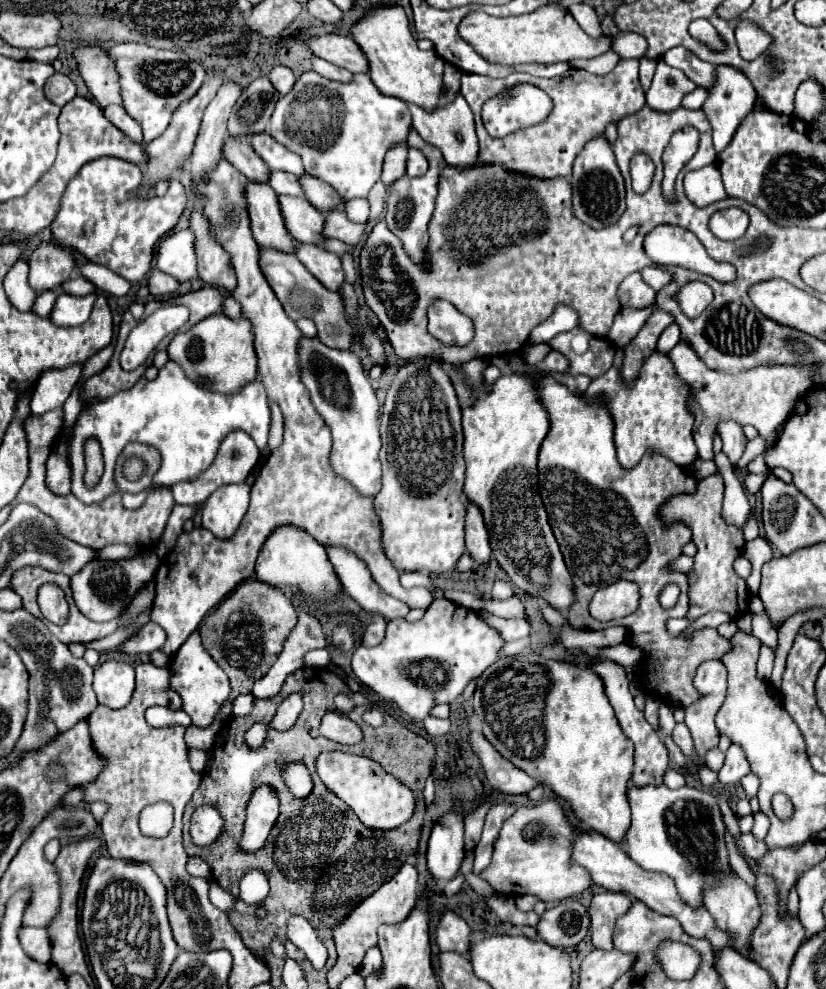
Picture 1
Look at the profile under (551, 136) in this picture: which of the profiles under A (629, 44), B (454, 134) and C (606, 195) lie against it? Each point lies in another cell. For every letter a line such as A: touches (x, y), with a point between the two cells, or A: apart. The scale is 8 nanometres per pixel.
A: touches (630, 58)
B: touches (474, 125)
C: touches (581, 149)

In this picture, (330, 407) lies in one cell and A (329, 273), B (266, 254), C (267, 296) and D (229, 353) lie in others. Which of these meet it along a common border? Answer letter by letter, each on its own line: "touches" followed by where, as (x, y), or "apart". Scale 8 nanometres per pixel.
A: apart
B: touches (329, 346)
C: touches (327, 427)
D: apart

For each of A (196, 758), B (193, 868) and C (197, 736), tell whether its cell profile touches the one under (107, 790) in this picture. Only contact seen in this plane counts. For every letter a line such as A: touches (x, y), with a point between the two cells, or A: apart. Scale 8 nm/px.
A: touches (190, 764)
B: touches (191, 874)
C: touches (184, 739)

